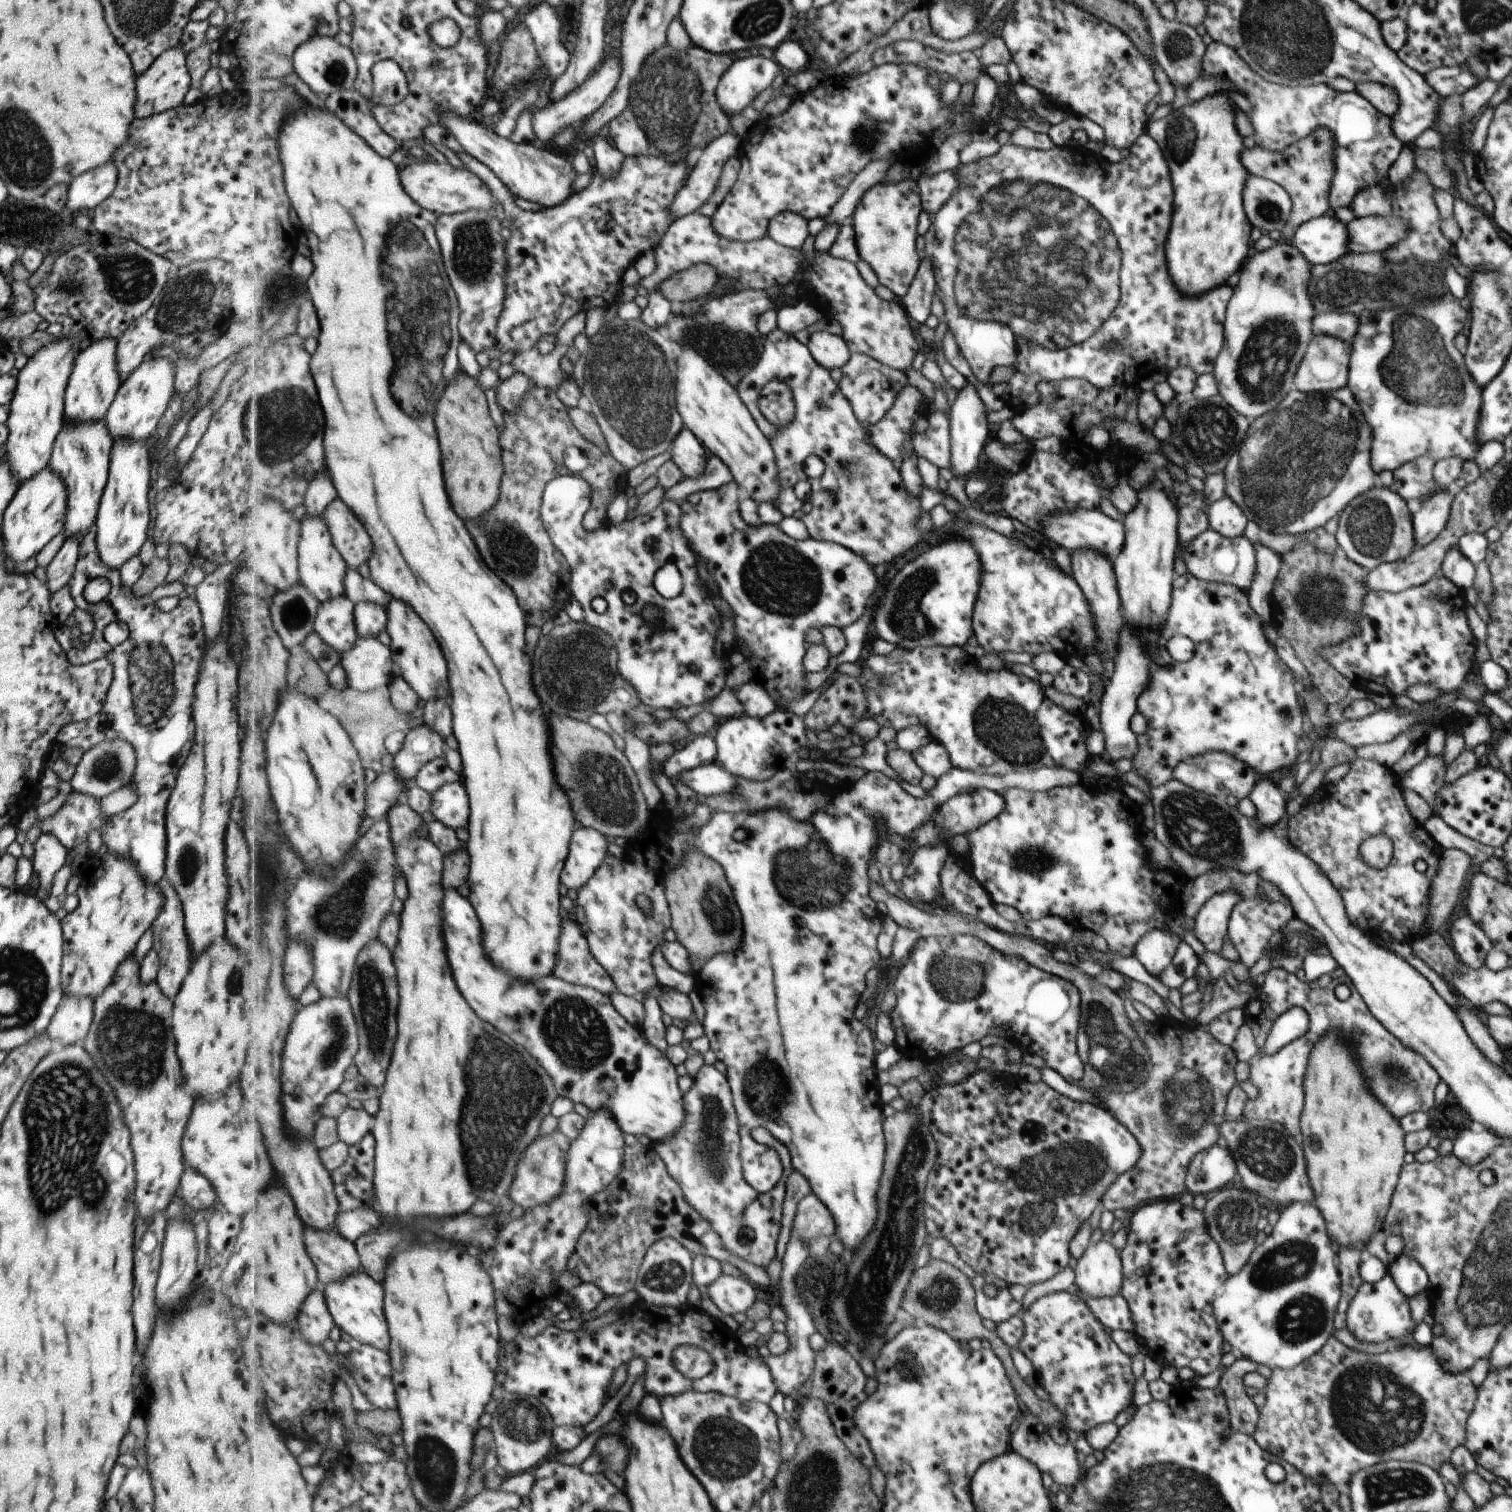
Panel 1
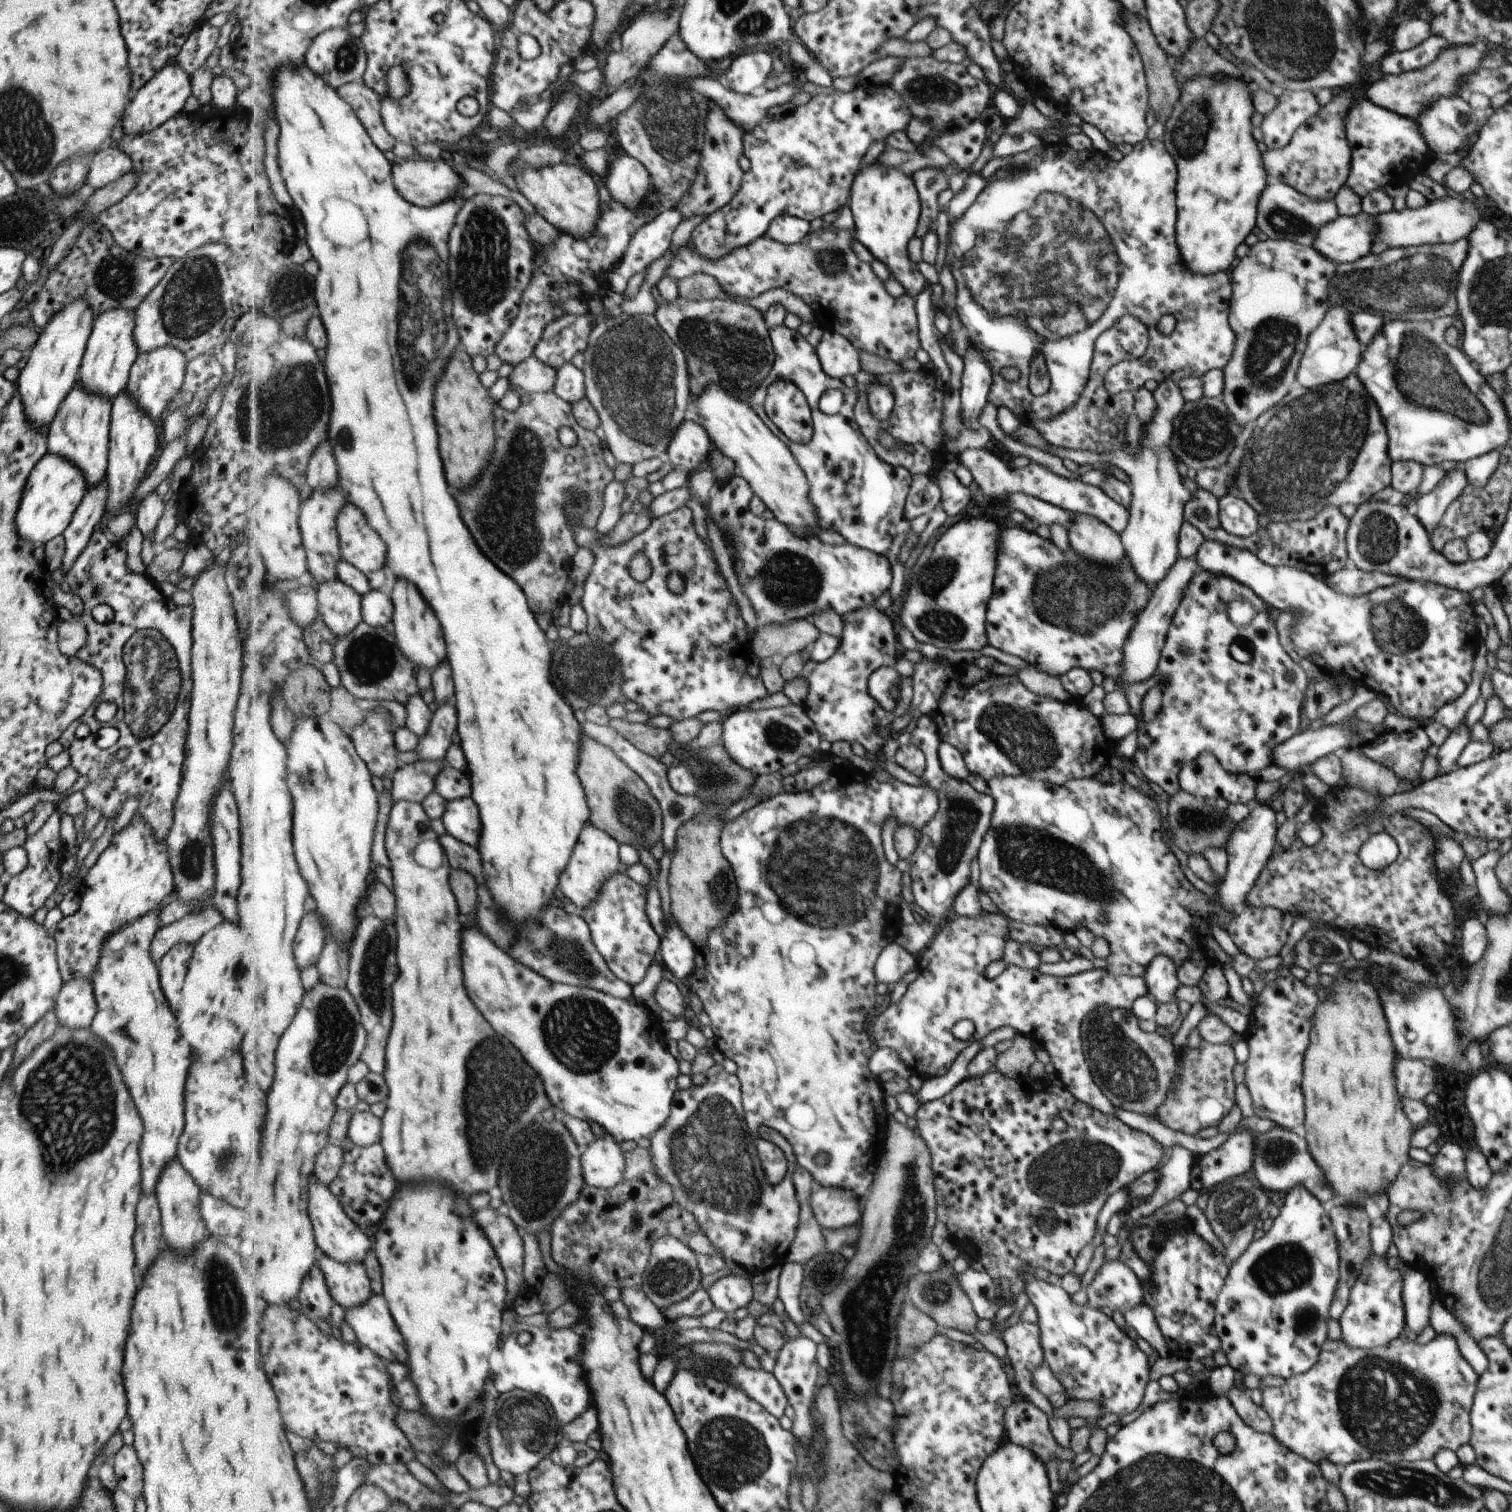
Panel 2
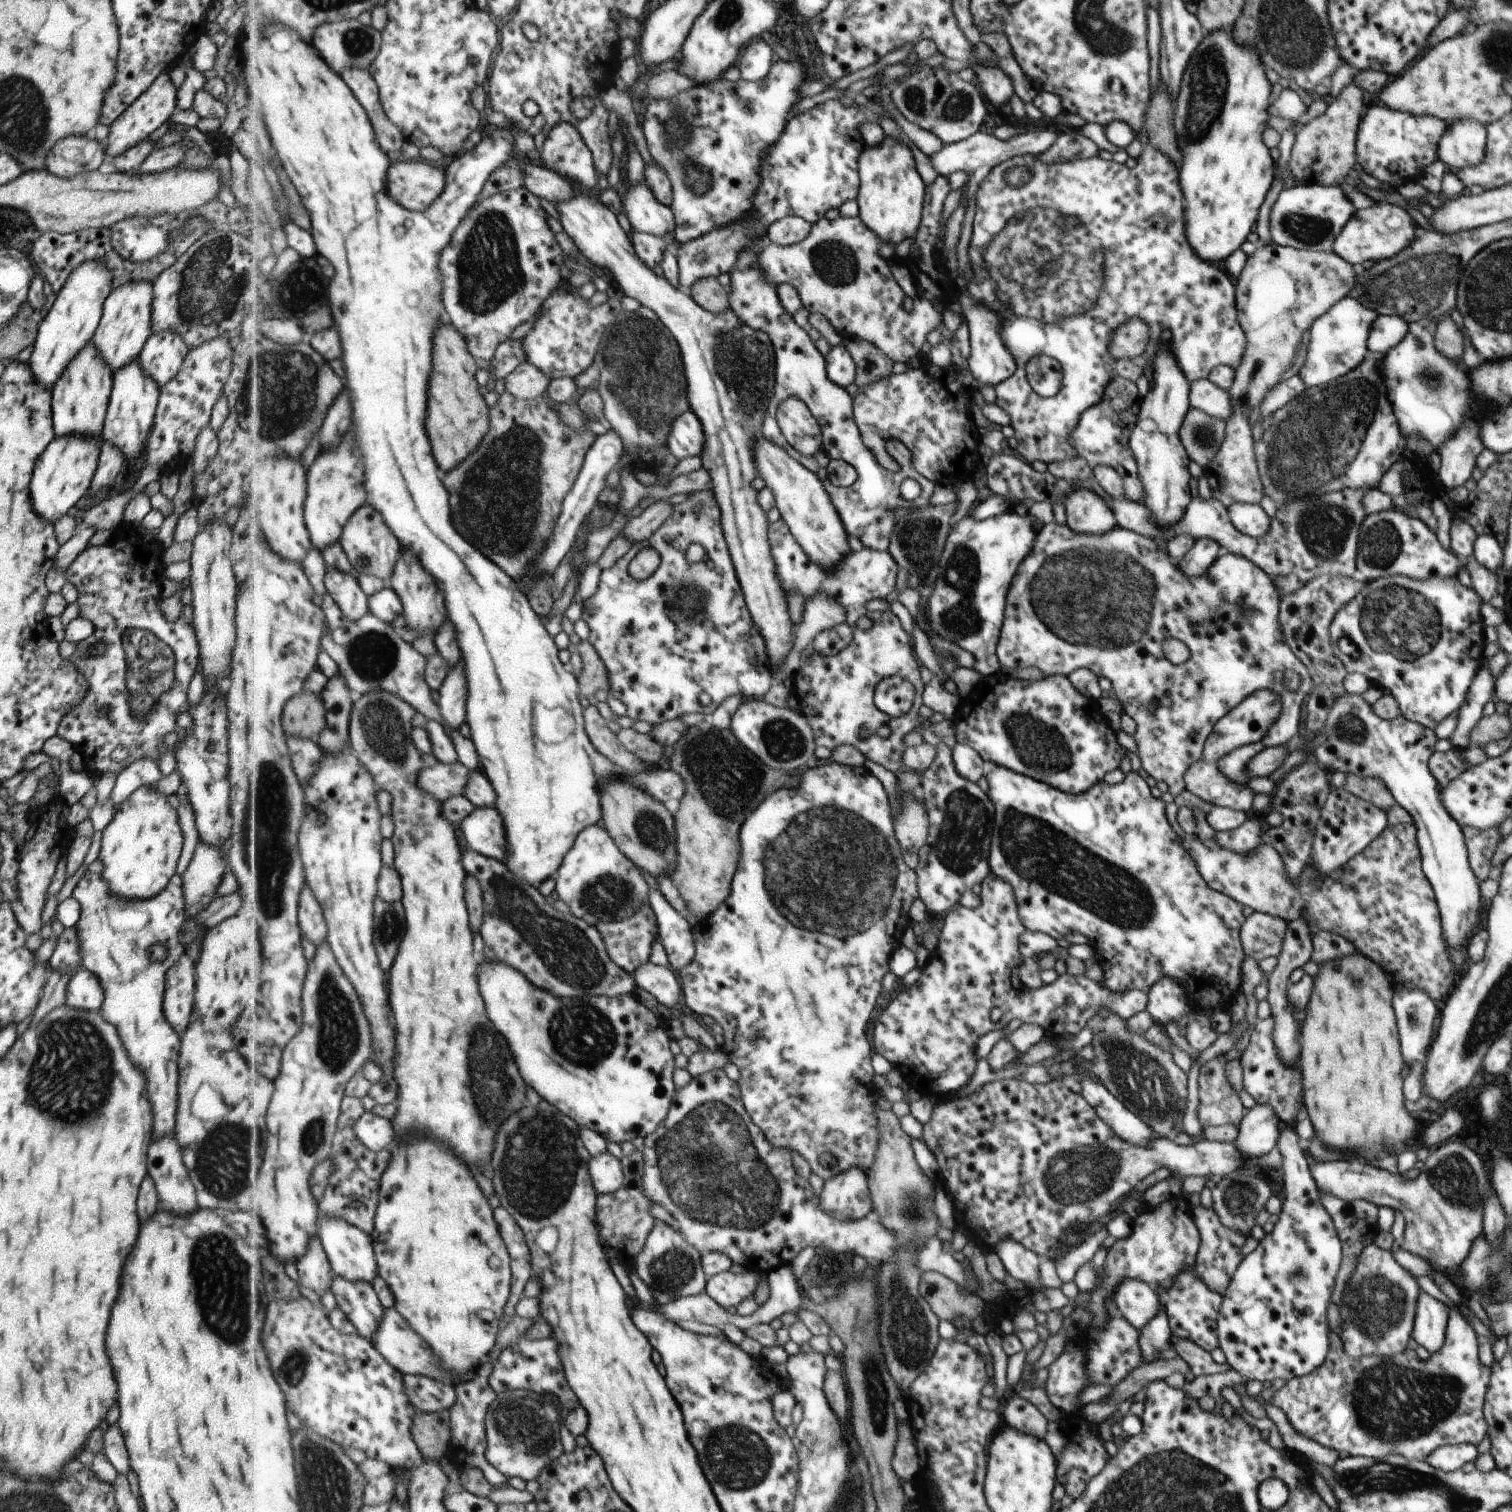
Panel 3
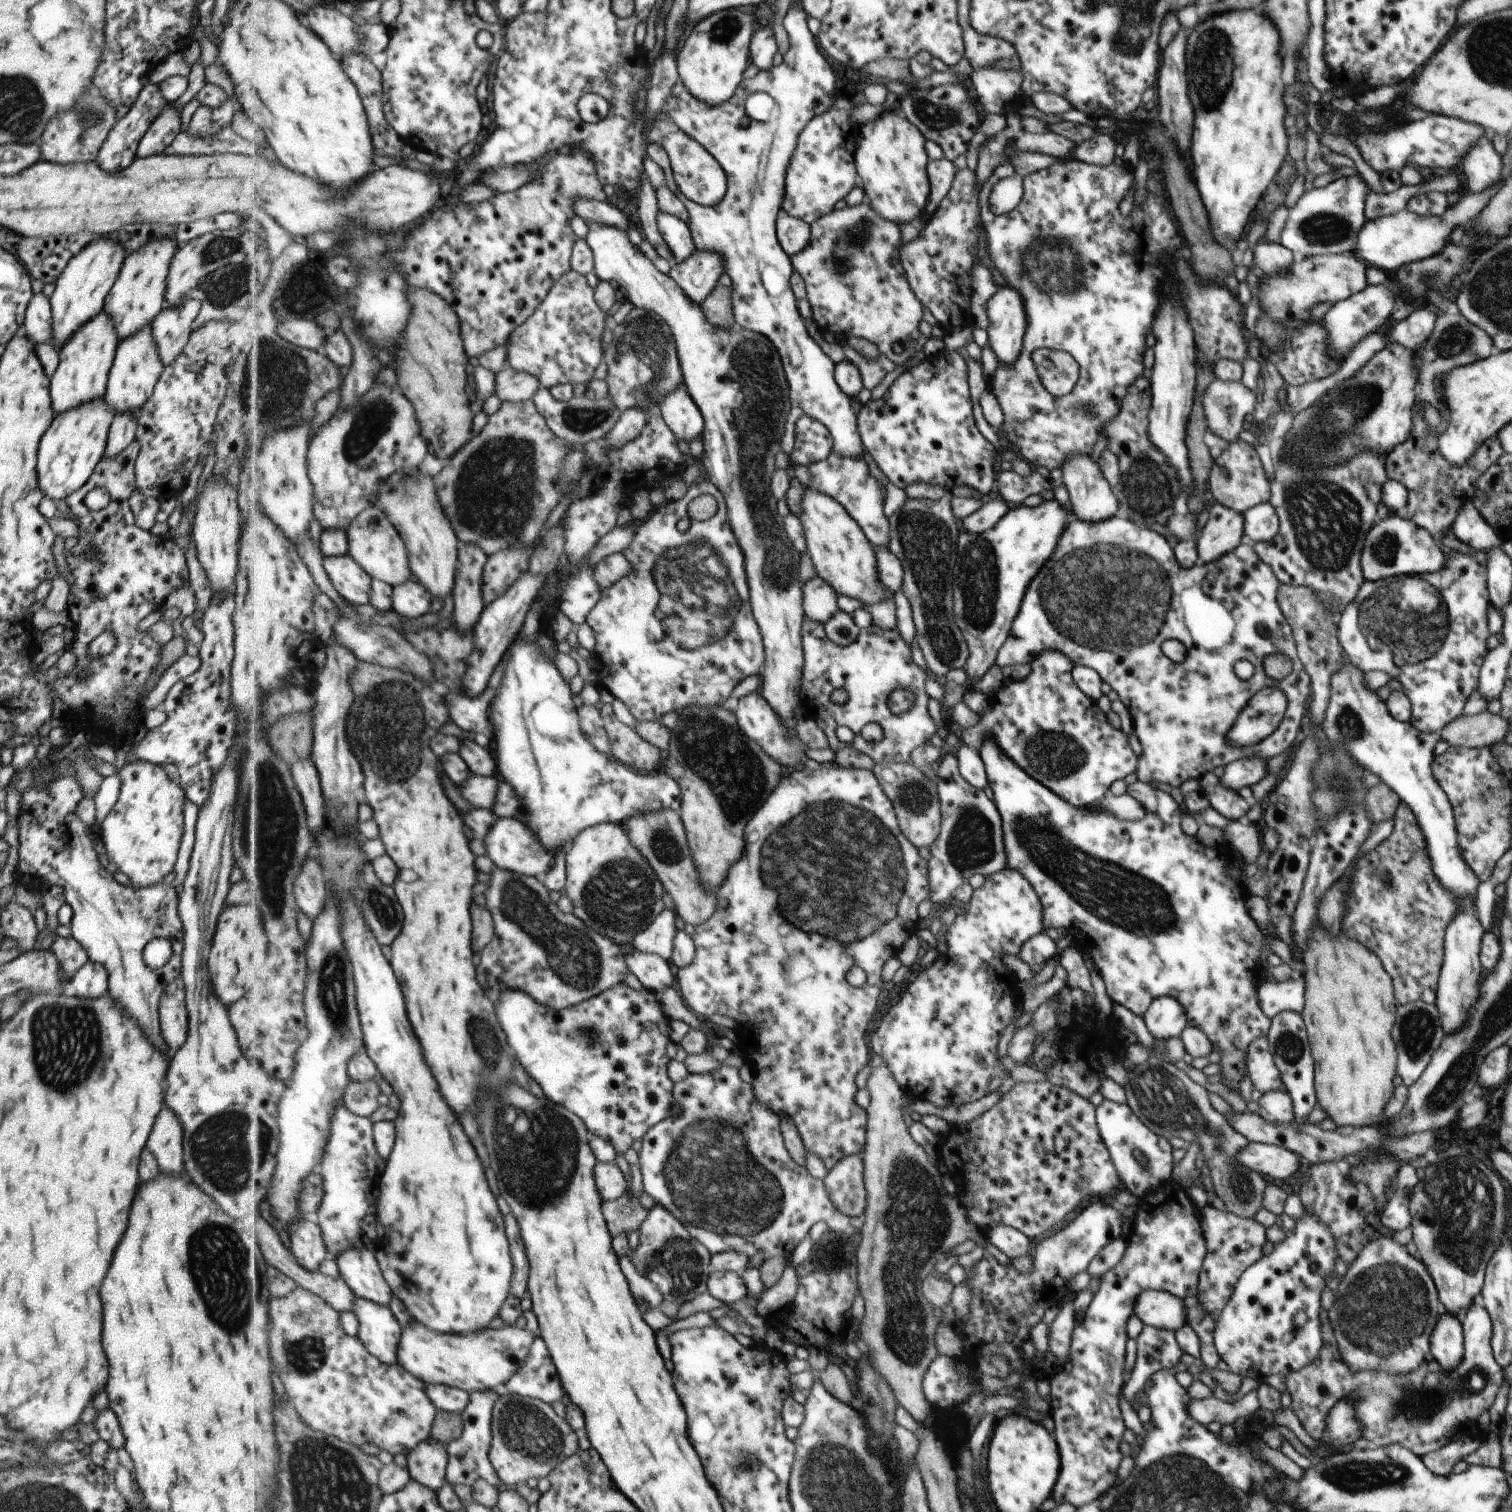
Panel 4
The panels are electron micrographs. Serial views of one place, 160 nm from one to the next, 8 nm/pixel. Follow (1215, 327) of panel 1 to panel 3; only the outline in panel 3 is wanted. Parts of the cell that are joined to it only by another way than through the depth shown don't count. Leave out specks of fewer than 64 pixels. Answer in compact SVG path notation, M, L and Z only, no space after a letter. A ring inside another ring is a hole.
M1145 144L1145 148L1143 148L1141 155L1138 156L1134 168L1127 168L1123 163L1115 163L1112 160L1106 161L1099 157L1075 159L1048 165L1039 162L1033 155L1023 155L1007 159L995 165L977 185L972 233L967 249L972 279L967 283L965 291L969 296L973 297L974 301L979 301L1002 318L1000 336L1015 360L1016 370L1013 371L1013 374L1008 379L994 385L996 396L994 403L1009 416L1010 426L1014 431L1013 436L1017 442L1015 450L1030 465L1036 466L1040 462L1048 465L1057 461L1070 461L1079 456L1070 441L1070 433L1076 428L1081 414L1087 411L1089 407L1093 407L1100 402L1105 387L1112 379L1123 378L1135 382L1142 375L1142 368L1145 366L1145 362L1151 364L1155 352L1160 351L1156 346L1162 330L1169 330L1172 334L1170 351L1174 354L1182 372L1185 372L1186 379L1194 381L1207 379L1212 368L1227 365L1235 370L1241 364L1246 338L1237 322L1236 305L1235 300L1233 300L1233 284L1229 282L1229 278L1219 268L1213 266L1213 263L1199 260L1196 254L1193 254L1190 245L1187 244L1187 240L1183 236L1183 206L1179 202L1183 196L1179 192L1178 172L1175 172L1175 170L1177 170L1177 166L1173 165L1172 161L1169 161L1168 157L1164 156L1164 153L1161 153L1149 144ZM1013 166L1025 166L1030 172L1030 179L1023 187L1015 188L1009 186L1003 179L1003 173L1007 172L1009 168L1013 168ZM1131 317L1137 317L1147 325L1149 333L1147 333L1145 350L1137 358L1119 359L1115 362L1108 351L1110 336L1121 323L1127 322ZM1037 355L1047 355L1058 360L1062 368L1060 387L1053 396L1039 396L1027 379L1027 362Z

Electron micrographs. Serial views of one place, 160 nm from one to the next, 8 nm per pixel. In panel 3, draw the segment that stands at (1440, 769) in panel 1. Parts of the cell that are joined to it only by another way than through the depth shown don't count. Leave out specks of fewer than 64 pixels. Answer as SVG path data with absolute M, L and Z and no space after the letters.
M1488 662L1477 672L1472 680L1471 689L1458 711L1455 731L1449 738L1452 747L1465 750L1471 746L1469 732L1482 718L1482 710L1487 702L1495 700L1494 679L1491 677Z

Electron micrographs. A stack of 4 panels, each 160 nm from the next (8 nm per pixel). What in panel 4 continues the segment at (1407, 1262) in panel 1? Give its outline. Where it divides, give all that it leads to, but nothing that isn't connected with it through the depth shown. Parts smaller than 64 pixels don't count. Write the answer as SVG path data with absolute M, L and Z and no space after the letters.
M1445 1312L1437 1319L1436 1326L1429 1335L1428 1345L1443 1373L1452 1371L1464 1356L1464 1335L1460 1320Z

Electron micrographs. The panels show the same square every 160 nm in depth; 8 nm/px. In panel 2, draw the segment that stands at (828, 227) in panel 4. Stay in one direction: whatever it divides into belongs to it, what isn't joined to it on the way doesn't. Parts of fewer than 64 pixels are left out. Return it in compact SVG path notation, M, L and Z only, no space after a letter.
M833 226L823 227L811 232L803 242L795 245L782 244L773 238L761 236L752 244L735 248L723 258L703 258L697 254L690 240L673 254L664 276L680 281L696 273L708 273L720 281L721 288L729 297L745 299L756 298L773 288L785 288L801 296L813 310L813 298L831 300L833 308L827 306L827 312L835 314L832 331L847 337L858 351L869 352L897 363L914 358L915 350L920 348L914 299L905 294L893 298L887 292L885 282L873 272L873 266L859 260L859 256L853 252L853 242L856 240L854 232Z

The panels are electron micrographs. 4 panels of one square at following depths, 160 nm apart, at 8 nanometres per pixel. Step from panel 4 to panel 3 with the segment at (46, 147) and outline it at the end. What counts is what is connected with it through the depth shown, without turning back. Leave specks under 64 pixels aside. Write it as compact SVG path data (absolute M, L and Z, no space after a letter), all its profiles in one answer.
M65 136L57 140L45 156L45 169L59 178L71 178L99 168L104 156L103 144L89 136Z

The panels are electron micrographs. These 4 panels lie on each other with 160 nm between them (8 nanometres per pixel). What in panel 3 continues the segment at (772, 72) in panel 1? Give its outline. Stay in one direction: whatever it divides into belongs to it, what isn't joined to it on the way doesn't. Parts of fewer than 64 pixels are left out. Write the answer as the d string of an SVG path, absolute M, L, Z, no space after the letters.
M755 39L741 53L737 66L741 69L742 79L757 82L769 74L773 66L775 52L765 40Z

